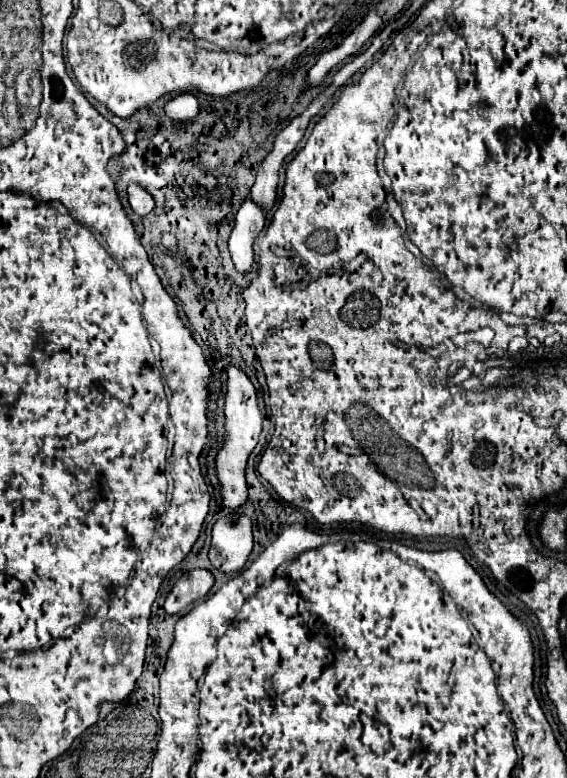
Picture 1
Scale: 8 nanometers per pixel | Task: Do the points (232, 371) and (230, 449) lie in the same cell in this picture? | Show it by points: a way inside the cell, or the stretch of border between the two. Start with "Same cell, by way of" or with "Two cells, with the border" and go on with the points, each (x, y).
Same cell, by way of (238, 410)

